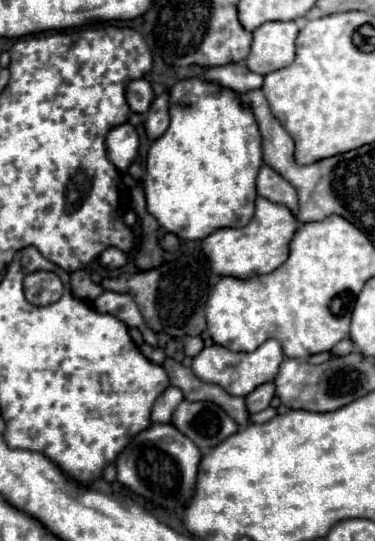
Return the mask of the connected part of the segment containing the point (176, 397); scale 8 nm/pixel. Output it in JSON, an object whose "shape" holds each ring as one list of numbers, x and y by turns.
{"shape":[[169,386,153,404,151,410,151,422,161,422,161,424,169,424,171,416,175,412,175,408,183,402,183,392,179,392,179,388]]}

